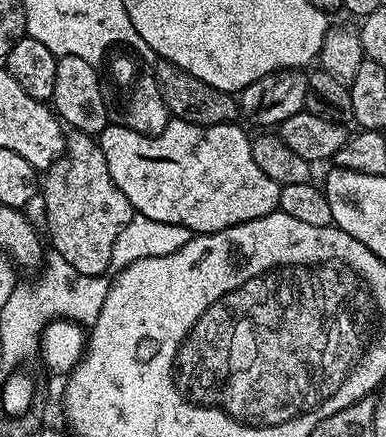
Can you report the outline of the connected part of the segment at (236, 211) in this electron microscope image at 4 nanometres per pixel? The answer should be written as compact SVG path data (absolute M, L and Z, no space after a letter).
M169 118L166 129L157 135L143 135L123 125L109 125L99 134L98 142L114 185L126 193L126 201L130 201L135 214L164 223L169 229L185 227L188 233L213 235L215 231L266 217L280 205L280 184L270 181L270 177L258 169L252 139L240 126L234 122L199 127L190 121Z

